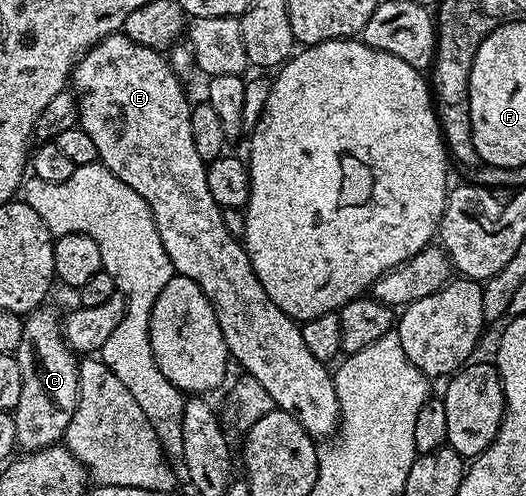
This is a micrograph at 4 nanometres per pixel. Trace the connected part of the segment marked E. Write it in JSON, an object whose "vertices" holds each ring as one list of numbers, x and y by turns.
{"vertices":[[116,33,105,37,96,47,91,48,87,54,81,56,79,62,75,64,75,70,71,72,69,83,73,88,73,94,79,105,78,126,82,127,85,133,89,133,89,138,93,140,93,145,97,145,98,162,102,163,104,167,108,167,117,177,121,177,121,181,125,181,125,185,129,185,129,189,133,189,133,193,137,193,147,202,149,209,153,213,153,221,157,225,157,233,161,233,161,245,165,245,165,253,169,253,169,261,173,265,175,274,189,277,189,281,193,281,199,286,201,293,205,293,205,297,213,305,213,313,217,317,217,325,221,325,221,333,225,337,228,356,234,362,236,359,243,366,242,370,250,375,252,379,261,381,262,387,265,388,265,393,269,393,269,397,273,397,276,408,289,413,289,417,293,417,293,421,297,421,297,425,301,425,301,429,305,429,319,441,334,436,339,425,340,406,337,401,335,380,332,372,329,370,328,364,317,361,317,357,313,357,313,353,309,353,309,349,305,345,302,326,296,320,288,317,280,307,273,305,269,293,265,293,265,289,249,261,246,246,238,238,231,236,228,229,225,229,221,208,213,199,212,194,209,193,209,186,206,180,207,164,203,162,203,158,199,156,196,147,193,146,193,132,191,132,189,126,192,104,190,102,187,103,187,95,183,92,182,85,179,84,182,83,180,76,176,75,175,71,172,70,168,56,162,51,154,51,145,45,137,45,137,41,129,41,129,37,125,34]]}

